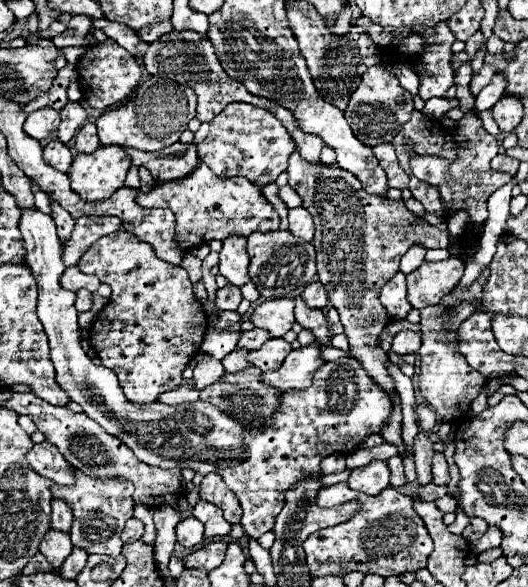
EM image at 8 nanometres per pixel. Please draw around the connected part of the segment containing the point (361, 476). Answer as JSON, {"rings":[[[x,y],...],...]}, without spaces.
{"rings":[[[374,460],[368,466],[352,470],[352,474],[348,478],[348,486],[352,490],[360,490],[364,494],[376,496],[378,492],[388,488],[388,478],[390,478],[388,464],[382,460]]]}

